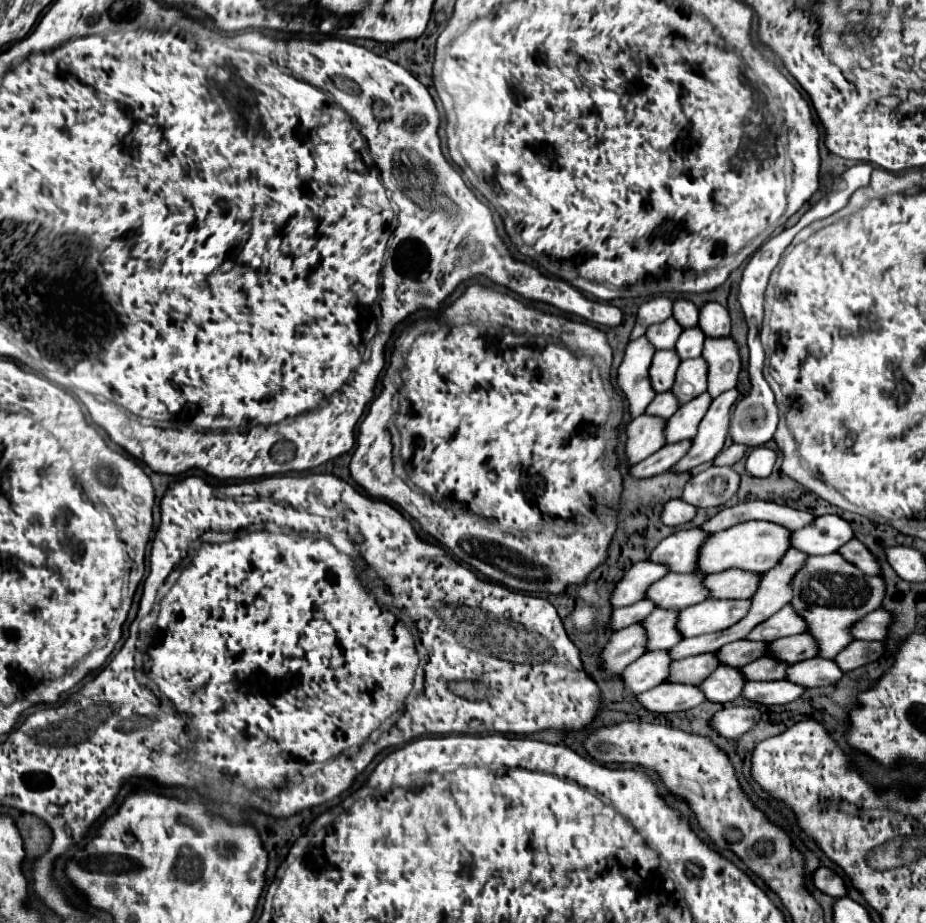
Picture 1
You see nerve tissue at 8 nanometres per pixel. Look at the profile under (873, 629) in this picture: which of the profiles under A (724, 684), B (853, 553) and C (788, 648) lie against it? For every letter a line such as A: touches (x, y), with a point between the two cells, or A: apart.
A: apart
B: apart
C: apart

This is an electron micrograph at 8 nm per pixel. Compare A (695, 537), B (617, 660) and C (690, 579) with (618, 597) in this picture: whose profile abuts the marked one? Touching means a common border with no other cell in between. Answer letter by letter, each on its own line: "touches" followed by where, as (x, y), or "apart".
A: touches (660, 562)
B: apart
C: touches (655, 582)

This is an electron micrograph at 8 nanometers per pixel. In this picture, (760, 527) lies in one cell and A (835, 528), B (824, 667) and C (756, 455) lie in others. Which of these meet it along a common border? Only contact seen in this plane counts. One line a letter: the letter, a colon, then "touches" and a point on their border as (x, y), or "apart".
A: touches (791, 539)
B: apart
C: apart

